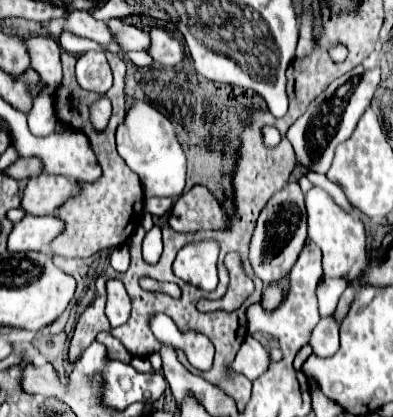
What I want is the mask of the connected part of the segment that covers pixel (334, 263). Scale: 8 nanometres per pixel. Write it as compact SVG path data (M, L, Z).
M312 188L306 194L306 210L308 210L308 238L314 240L324 254L322 258L324 276L344 278L348 284L360 280L366 268L370 266L370 258L372 258L366 248L366 232L362 222L354 220L350 214L338 208L322 188Z

